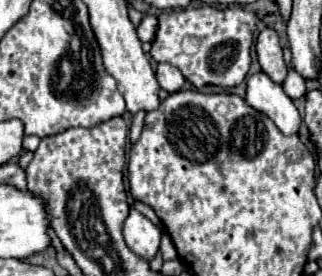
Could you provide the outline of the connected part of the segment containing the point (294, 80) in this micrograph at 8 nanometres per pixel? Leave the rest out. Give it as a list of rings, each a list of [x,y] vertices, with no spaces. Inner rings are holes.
[[[290,70],[284,84],[282,84],[282,88],[292,100],[298,100],[298,98],[302,98],[306,94],[306,80],[300,74],[296,74],[294,70]]]

